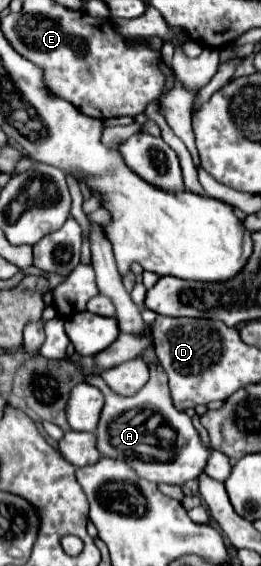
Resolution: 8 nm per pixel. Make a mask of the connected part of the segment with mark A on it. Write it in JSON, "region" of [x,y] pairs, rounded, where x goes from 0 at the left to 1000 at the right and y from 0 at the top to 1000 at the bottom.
{"region":[[[617,648],[579,652],[579,670],[510,701],[441,698],[372,663],[333,663],[326,673],[372,677],[387,694],[402,698],[379,754],[364,761],[372,793],[395,807],[479,814],[540,846],[586,853],[701,857],[762,839],[762,832],[793,818],[801,793],[770,783],[732,737],[663,719],[640,684],[640,663]]]}

